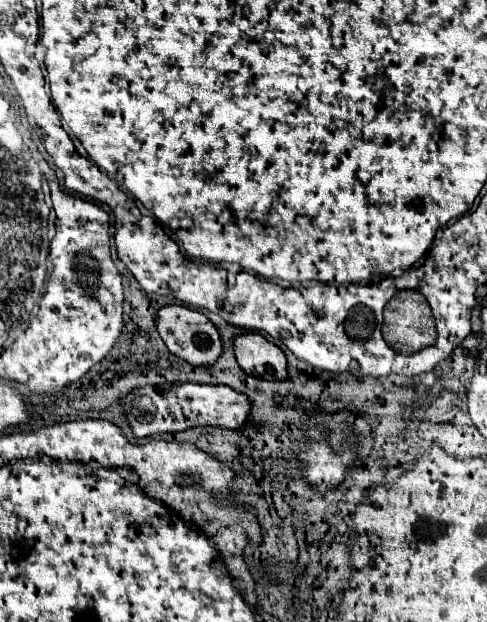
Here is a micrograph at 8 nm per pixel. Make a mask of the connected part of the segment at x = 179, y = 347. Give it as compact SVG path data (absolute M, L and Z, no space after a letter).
M166 305L156 311L156 329L166 343L168 351L182 357L190 365L208 365L214 363L222 353L222 341L216 331L216 327L210 323L210 319L194 309L182 307L182 305Z

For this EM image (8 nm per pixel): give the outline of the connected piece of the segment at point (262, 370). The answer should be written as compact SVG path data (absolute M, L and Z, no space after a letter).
M242 333L234 337L234 355L244 373L268 379L268 381L284 381L286 373L286 355L282 349L260 333Z

